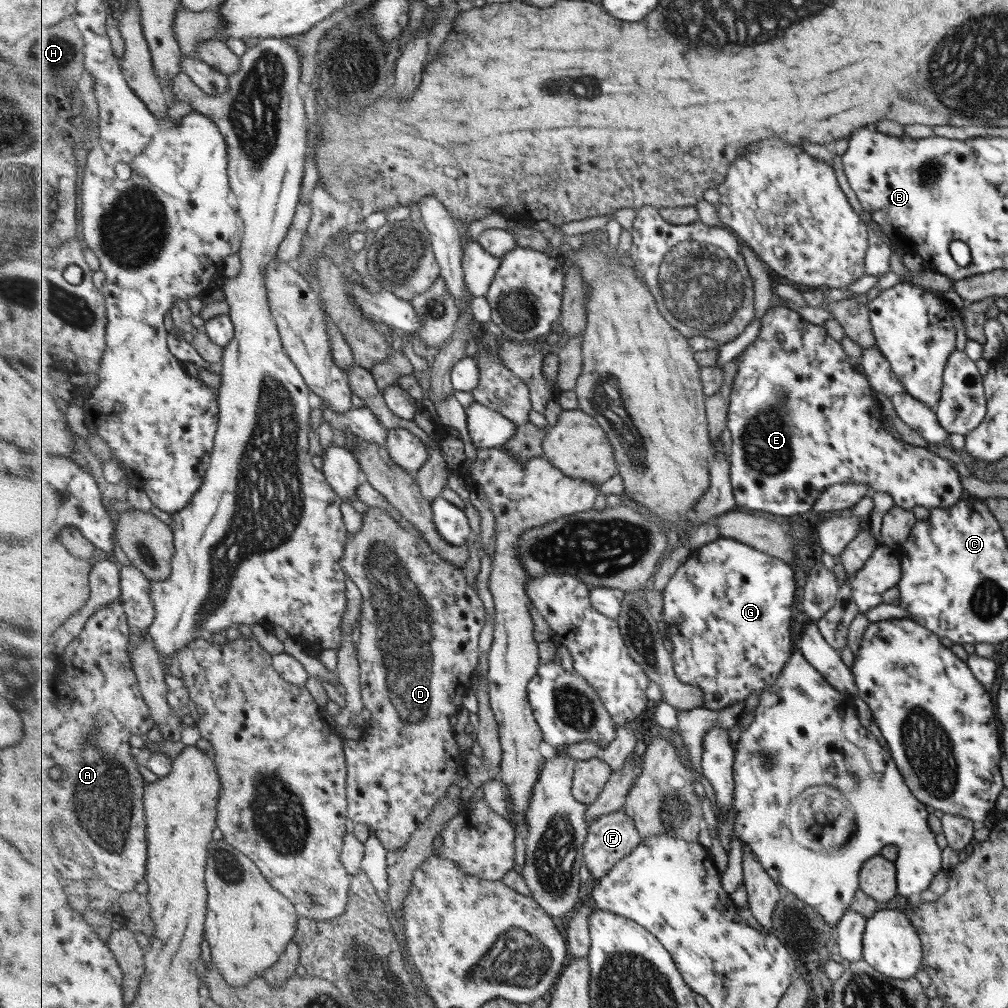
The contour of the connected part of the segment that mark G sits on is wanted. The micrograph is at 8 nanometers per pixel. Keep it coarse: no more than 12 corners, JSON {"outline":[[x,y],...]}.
{"outline":[[729,537],[663,591],[679,680],[718,711],[797,650],[795,572]]}

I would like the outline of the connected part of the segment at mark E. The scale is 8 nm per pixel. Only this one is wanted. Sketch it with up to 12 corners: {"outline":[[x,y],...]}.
{"outline":[[768,310],[739,356],[735,498],[803,514],[863,483],[911,511],[963,494],[897,441],[834,338]]}

